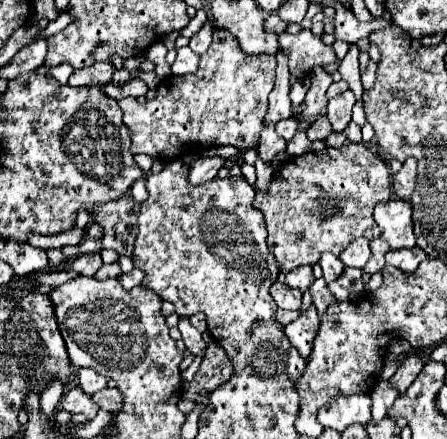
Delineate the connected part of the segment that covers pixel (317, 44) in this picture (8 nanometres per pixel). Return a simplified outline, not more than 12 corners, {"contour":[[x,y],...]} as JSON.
{"contour":[[309,29],[279,35],[291,75],[303,79],[313,65],[333,63],[333,47]]}

